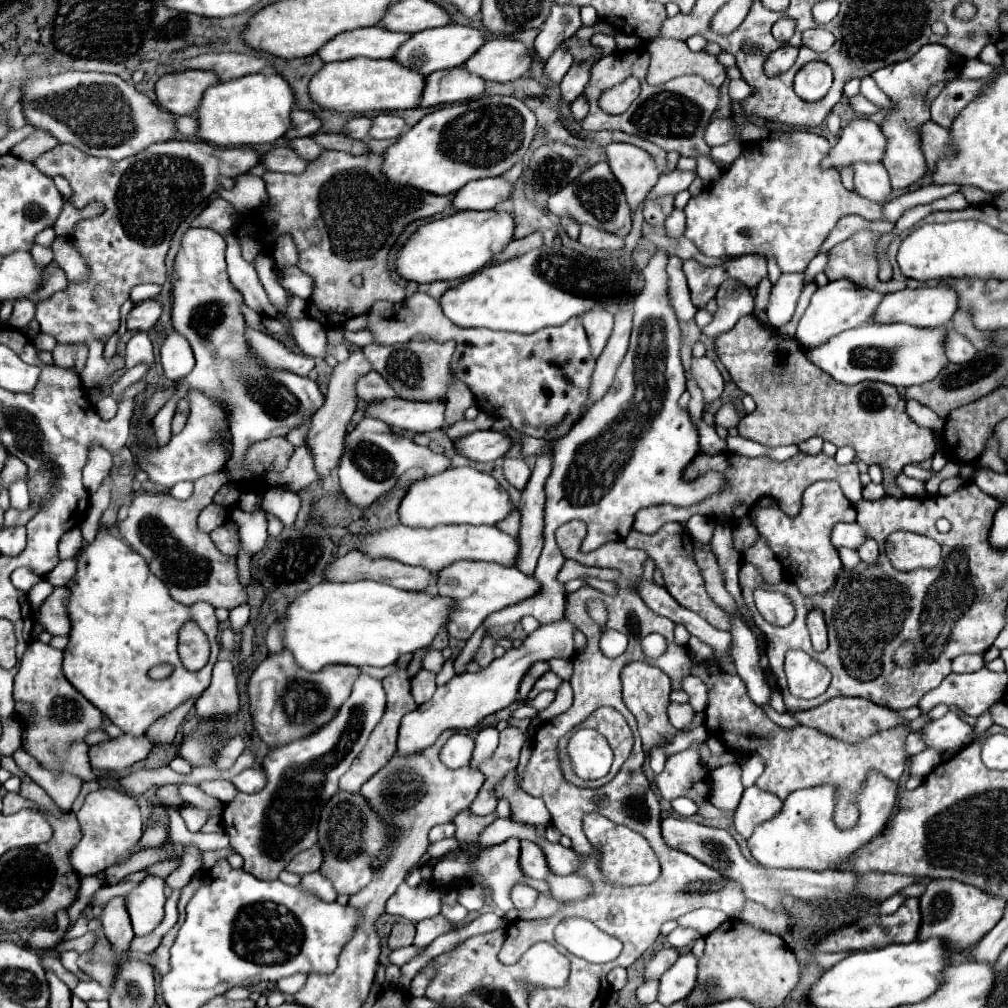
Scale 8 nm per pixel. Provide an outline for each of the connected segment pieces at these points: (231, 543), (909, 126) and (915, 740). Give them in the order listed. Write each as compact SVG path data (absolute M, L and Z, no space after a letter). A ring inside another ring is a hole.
M226 523L222 527L216 527L212 533L210 533L214 545L218 547L218 551L222 551L224 555L232 555L236 557L238 555L238 549L240 549L240 537L238 537L238 531L234 527L228 527Z
M926 45L922 47L910 61L902 61L898 65L888 65L886 69L878 69L872 73L878 87L892 99L892 113L888 113L882 121L882 133L888 139L886 157L882 159L882 165L888 169L892 189L908 189L916 181L920 181L926 171L926 159L922 155L920 145L920 125L930 121L930 107L926 103L926 93L932 85L940 81L954 79L958 71L964 67L966 59L960 55L954 55L944 45Z
M920 730L917 732L911 732L907 736L905 741L905 752L909 757L922 752L926 749L925 747Z

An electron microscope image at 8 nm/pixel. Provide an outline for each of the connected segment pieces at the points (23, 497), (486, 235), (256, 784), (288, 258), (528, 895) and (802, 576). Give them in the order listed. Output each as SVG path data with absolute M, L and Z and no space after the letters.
M16 481L10 487L10 503L14 509L18 511L26 511L30 507L30 497L28 497L28 489L26 489L26 481Z
M456 211L460 215L450 215L436 219L420 227L408 243L400 249L396 259L398 273L408 281L430 283L430 281L458 281L478 273L486 267L496 253L514 237L514 217L508 211Z
M246 769L240 775L236 775L232 779L232 783L236 785L236 789L240 789L244 793L258 793L266 785L266 775L262 769Z
M290 235L278 237L272 253L278 253L278 269L284 269L284 267L290 267L290 265L298 263L298 249L296 249Z
M518 885L512 889L512 901L516 905L516 909L532 909L536 903L538 891L526 885Z
M818 481L812 483L802 497L802 509L796 517L788 517L780 511L778 505L756 505L750 513L758 533L768 541L768 547L774 551L776 559L782 563L784 579L794 581L804 595L824 593L834 585L834 575L842 569L836 547L830 543L830 529L840 523L854 523L856 509L844 497L836 481Z

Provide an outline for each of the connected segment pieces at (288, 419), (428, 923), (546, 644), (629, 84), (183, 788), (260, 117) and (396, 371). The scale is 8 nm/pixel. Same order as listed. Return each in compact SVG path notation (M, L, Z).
M188 229L182 237L180 251L174 259L174 273L178 279L176 289L172 289L172 325L190 341L196 357L196 367L190 375L176 382L174 397L159 410L152 425L157 445L162 447L172 436L171 421L176 405L186 395L188 388L198 389L212 401L218 401L226 411L234 445L232 457L226 463L226 475L228 481L236 483L246 479L242 457L248 445L288 433L302 425L306 417L314 415L314 411L322 407L324 395L320 393L316 381L310 377L300 377L282 369L266 369L264 361L248 345L244 335L246 321L242 315L244 299L226 273L224 249L226 243L222 235L212 229Z
M436 915L432 919L424 919L416 923L416 939L414 945L422 945L428 947L436 937L440 937L442 933L452 931L456 925L452 921L448 921L444 915Z
M566 617L550 625L540 625L534 633L530 633L524 639L522 647L508 649L504 657L494 659L486 669L480 669L478 673L462 673L452 677L444 687L436 689L434 697L428 703L404 715L398 735L398 753L408 755L422 751L430 747L444 729L472 729L486 715L496 713L518 701L520 681L536 661L548 661L554 657L570 659L574 655L574 631L576 625Z
M634 77L626 79L622 85L616 85L614 89L602 93L602 109L608 113L622 113L632 105L638 93L640 93L638 81Z
M178 783L176 785L178 787L178 791L180 791L180 797L184 799L184 801L188 801L188 803L194 803L194 805L198 805L198 807L204 807L204 809L214 809L214 807L218 807L218 805L222 805L222 803L218 803L216 799L212 799L212 797L208 797L198 785L190 785L190 783Z
M252 73L234 81L212 85L202 97L202 109L196 117L200 121L198 139L218 147L242 147L264 143L220 143L220 141L268 141L284 137L290 127L290 113L294 109L294 91L290 83L278 73Z
M412 339L408 343L396 345L368 345L364 347L366 359L372 363L374 371L382 373L386 381L396 389L398 397L410 401L446 401L446 389L450 381L450 359L456 345L454 341L438 343L438 341L420 341Z

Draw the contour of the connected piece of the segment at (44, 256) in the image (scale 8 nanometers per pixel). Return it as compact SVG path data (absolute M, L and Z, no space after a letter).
M34 245L30 253L32 253L32 257L38 261L38 265L48 265L48 263L52 263L52 259L54 259L52 249L50 249L50 247L44 247L44 245Z

